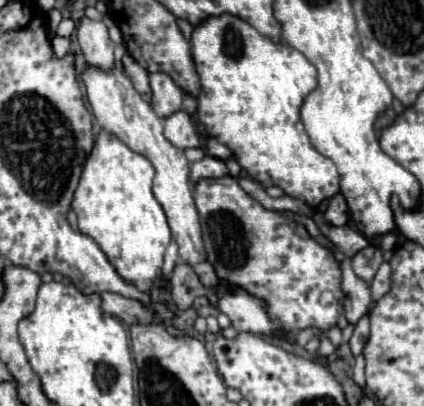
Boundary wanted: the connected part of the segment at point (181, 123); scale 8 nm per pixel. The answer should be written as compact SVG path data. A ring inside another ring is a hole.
M178 110L176 114L172 114L164 120L164 136L180 150L200 146L200 140L194 130L194 120L184 110Z

